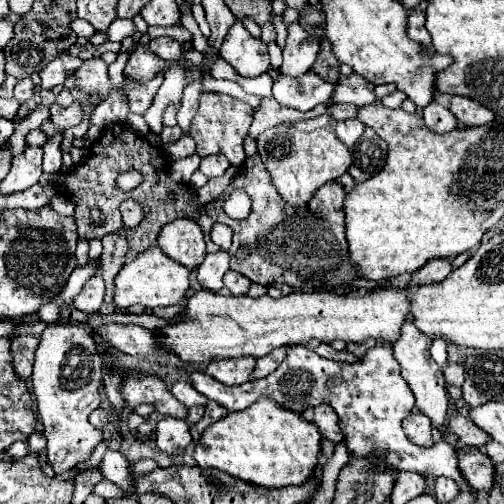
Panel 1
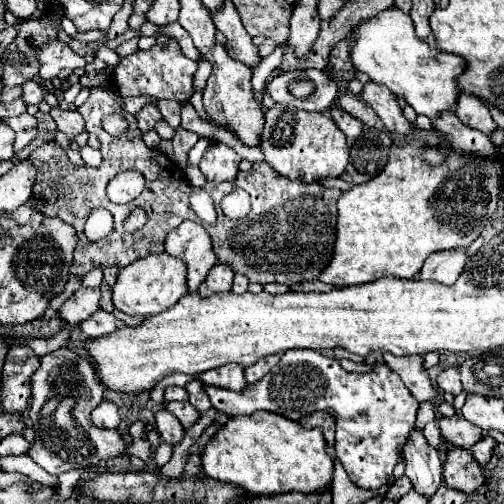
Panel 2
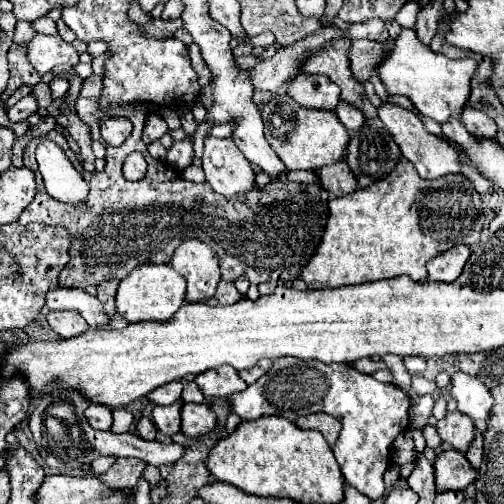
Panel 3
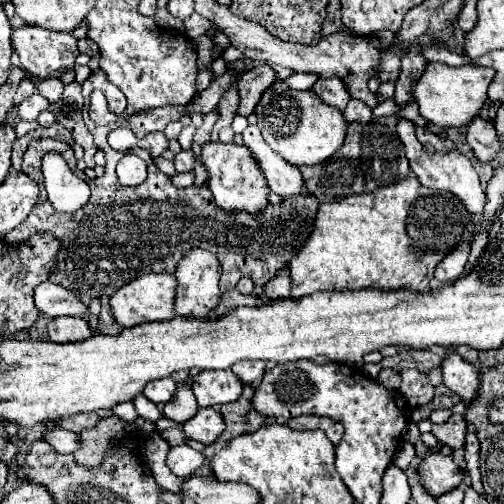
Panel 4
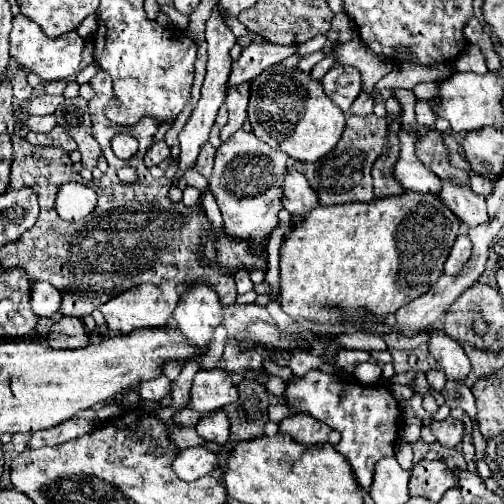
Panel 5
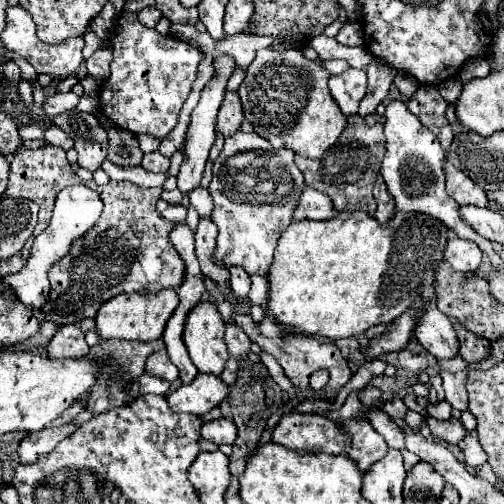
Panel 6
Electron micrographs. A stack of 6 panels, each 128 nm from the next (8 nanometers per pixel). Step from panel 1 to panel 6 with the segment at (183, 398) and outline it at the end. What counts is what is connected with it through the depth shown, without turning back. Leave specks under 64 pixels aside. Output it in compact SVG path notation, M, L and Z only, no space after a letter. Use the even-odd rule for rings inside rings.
M144 372L140 376L140 394L160 394L164 396L170 390L170 382L158 376L150 376L148 372Z

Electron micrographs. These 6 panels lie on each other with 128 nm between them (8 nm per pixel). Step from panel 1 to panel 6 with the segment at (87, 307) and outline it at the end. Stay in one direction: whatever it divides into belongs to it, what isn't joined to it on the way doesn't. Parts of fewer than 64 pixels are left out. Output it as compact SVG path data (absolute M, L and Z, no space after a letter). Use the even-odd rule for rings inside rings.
M66 324L58 328L56 336L48 344L48 358L52 360L66 360L66 358L84 358L88 354L88 344L84 340L84 332L74 326Z

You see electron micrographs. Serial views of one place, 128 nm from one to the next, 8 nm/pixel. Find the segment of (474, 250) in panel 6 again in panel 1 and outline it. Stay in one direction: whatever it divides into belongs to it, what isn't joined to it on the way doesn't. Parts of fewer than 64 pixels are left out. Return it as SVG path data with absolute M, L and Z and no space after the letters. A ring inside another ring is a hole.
M444 258L430 260L430 262L426 262L416 274L412 274L412 282L410 282L410 286L442 282L442 280L446 280L446 276L448 276L452 270L454 270L454 268L452 268L450 260L444 260Z

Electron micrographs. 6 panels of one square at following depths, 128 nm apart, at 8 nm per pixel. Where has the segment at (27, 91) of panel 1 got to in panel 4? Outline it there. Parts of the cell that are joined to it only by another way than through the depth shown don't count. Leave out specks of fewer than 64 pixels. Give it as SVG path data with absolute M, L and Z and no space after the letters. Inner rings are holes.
M52 78L52 80L42 80L38 84L38 92L50 100L50 104L54 104L60 96L62 96L62 90L64 90L64 84L60 82L60 78Z

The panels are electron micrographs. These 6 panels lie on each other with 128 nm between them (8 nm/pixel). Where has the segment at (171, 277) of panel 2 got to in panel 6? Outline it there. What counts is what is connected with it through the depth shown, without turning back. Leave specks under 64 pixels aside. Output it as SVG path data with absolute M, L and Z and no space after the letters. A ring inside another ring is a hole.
M172 288L160 290L152 296L144 294L120 294L116 298L106 300L106 304L96 314L96 332L100 338L122 338L122 340L140 340L150 342L158 340L164 332L164 326L172 312L178 306L178 294Z

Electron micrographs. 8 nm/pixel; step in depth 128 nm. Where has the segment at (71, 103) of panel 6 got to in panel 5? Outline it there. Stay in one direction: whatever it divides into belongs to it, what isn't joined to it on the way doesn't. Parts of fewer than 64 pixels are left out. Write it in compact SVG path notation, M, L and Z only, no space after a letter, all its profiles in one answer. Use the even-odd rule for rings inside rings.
M42 94L42 96L36 96L30 100L30 106L28 106L28 114L32 116L44 116L44 114L54 114L56 108L64 102L64 96L48 96L48 94Z

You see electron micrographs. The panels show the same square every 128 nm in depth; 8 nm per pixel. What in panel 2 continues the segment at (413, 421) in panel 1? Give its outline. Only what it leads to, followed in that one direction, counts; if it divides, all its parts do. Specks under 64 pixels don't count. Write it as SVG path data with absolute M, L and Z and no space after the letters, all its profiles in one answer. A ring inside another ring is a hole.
M414 428L404 444L404 454L406 454L406 476L410 478L414 490L422 496L432 496L436 492L436 488L442 484L442 460L438 450L434 450L426 438L422 436L422 430Z

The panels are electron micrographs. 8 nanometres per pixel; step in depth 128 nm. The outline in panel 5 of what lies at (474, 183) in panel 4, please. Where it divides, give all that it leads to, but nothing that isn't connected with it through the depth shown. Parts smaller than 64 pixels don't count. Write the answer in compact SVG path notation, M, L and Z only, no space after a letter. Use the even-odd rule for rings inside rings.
M444 184L444 192L440 194L442 202L452 208L460 222L474 228L488 222L488 210L482 196L476 196L470 188L452 188L452 184Z

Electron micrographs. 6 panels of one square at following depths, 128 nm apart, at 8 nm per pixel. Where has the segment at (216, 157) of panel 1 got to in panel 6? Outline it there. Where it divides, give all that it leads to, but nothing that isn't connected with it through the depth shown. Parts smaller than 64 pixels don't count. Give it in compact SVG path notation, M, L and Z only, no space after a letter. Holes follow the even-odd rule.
M236 132L234 136L228 136L224 142L224 148L220 156L214 162L214 178L210 182L210 196L214 200L212 220L218 226L218 242L216 250L212 254L212 262L218 266L242 266L250 274L264 276L272 264L272 256L278 244L280 234L290 226L292 212L298 206L298 200L304 190L304 176L294 164L294 152L292 150L276 150L268 140L260 138L258 134L246 134Z

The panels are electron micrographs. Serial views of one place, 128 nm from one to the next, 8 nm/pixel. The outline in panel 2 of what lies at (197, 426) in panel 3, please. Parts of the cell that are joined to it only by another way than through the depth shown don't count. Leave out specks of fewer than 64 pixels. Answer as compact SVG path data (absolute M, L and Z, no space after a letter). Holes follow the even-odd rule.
M186 400L186 402L172 402L166 404L166 410L174 412L174 416L182 422L184 428L190 428L192 424L196 424L196 420L200 418L200 412Z

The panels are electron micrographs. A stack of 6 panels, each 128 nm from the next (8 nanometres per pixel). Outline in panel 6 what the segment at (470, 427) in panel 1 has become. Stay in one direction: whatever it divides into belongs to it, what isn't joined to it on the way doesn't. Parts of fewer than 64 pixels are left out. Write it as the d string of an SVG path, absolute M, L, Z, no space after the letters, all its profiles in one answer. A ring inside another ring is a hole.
M428 416L426 418L426 424L428 424L428 428L430 428L430 432L436 436L436 438L440 438L440 440L444 440L444 442L448 442L448 444L458 444L464 436L466 436L466 428L462 426L462 422L460 420L456 420L456 418L450 418L450 420L436 420L436 418L432 418L432 416Z

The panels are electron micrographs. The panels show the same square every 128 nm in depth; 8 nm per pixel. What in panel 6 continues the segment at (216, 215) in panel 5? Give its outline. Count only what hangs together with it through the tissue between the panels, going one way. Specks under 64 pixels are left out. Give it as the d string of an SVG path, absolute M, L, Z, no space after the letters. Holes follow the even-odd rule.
M228 268L230 270L230 284L232 284L232 292L240 298L246 300L248 290L250 290L250 278L246 274L244 268Z

